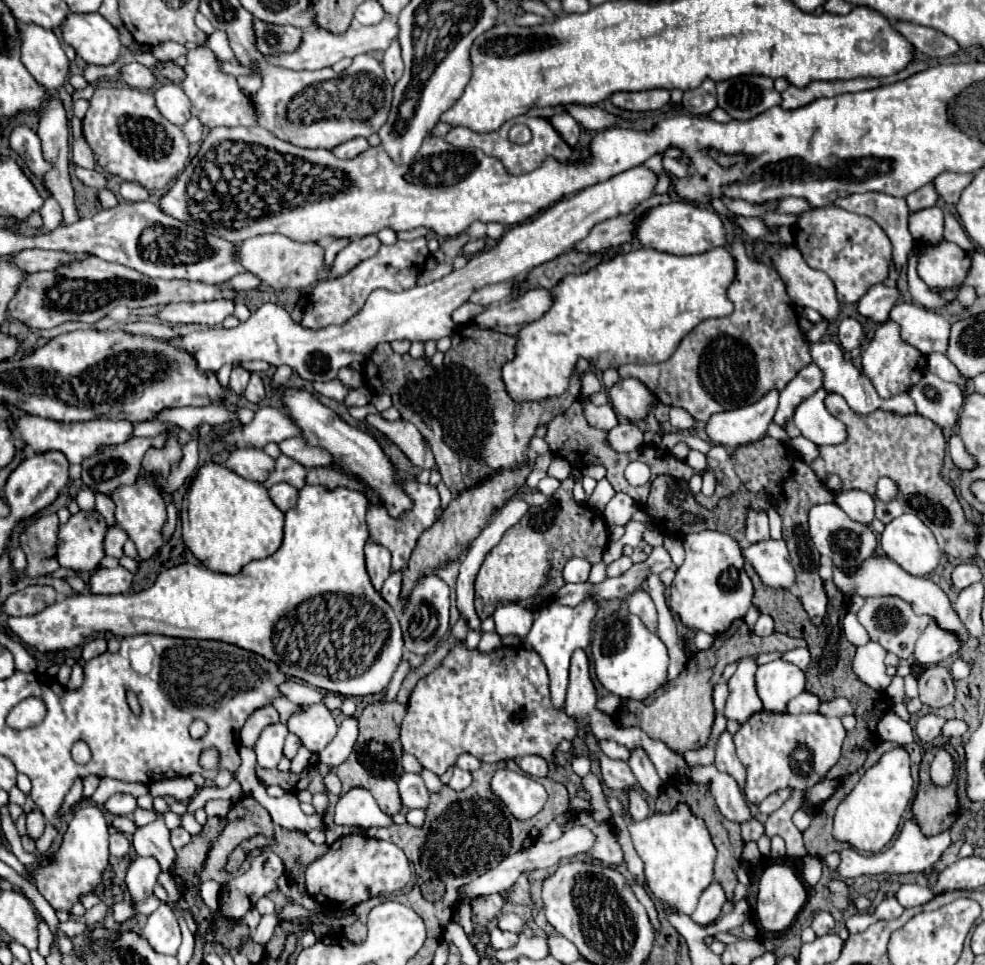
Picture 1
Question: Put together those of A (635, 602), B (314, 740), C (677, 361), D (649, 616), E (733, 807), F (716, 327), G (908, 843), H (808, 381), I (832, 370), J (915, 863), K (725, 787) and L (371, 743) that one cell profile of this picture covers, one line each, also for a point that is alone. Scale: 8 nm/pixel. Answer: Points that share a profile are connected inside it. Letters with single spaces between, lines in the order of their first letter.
A D
B
C F
E K
G J
H
I
L

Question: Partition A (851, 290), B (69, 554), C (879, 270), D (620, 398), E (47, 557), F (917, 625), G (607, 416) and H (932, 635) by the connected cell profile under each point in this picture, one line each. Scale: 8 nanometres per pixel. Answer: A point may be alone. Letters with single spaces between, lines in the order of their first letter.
A C
B
D
E
F
G
H

